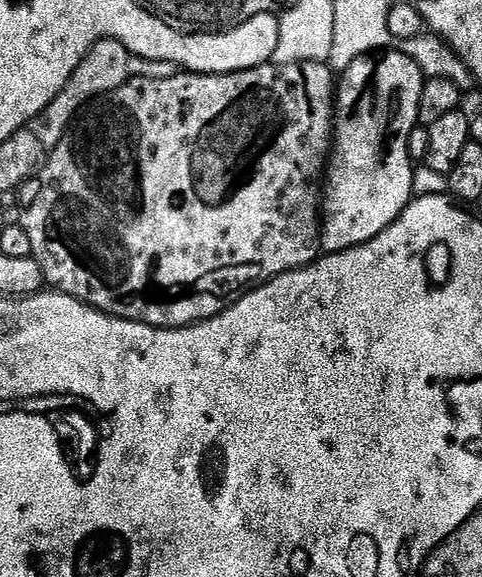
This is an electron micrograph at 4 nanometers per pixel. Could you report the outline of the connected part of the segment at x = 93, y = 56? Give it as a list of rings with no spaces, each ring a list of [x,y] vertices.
[[[102,39],[100,43],[95,43],[93,49],[89,49],[89,53],[85,53],[81,65],[77,65],[77,69],[69,77],[69,81],[65,81],[65,89],[61,89],[61,93],[57,93],[57,97],[53,97],[53,101],[49,101],[46,109],[31,120],[29,130],[37,137],[37,141],[41,141],[41,145],[48,149],[58,145],[63,139],[63,134],[67,132],[67,128],[75,122],[76,115],[91,100],[117,89],[122,83],[126,83],[128,79],[132,78],[129,69],[131,58],[133,58],[131,52],[116,39]]]

